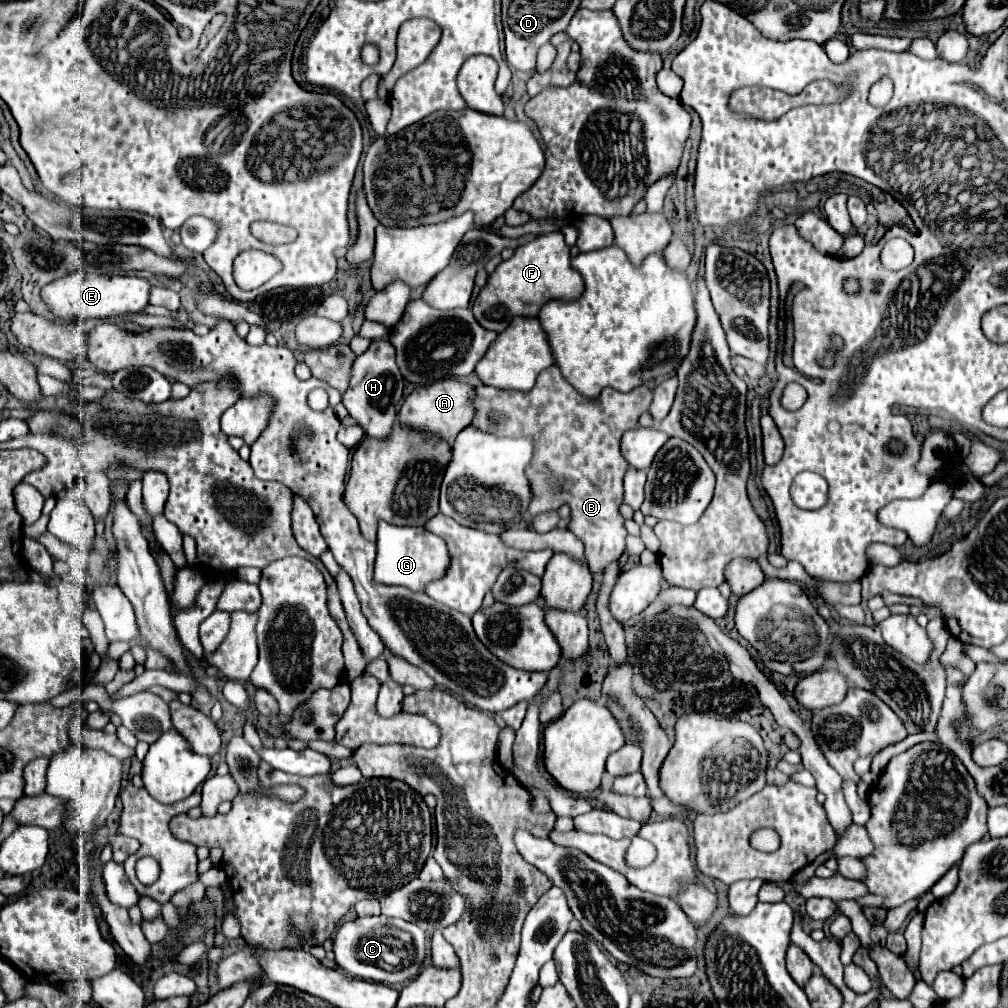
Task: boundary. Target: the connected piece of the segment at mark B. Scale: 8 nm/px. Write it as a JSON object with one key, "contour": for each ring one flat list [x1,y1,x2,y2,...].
{"contour":[[557,366,545,368,537,376,537,384,529,392,501,390,501,388,493,388,485,384,479,384,473,388,471,404,475,408,475,416,473,416,471,426,481,432,493,432,495,436,505,436,505,438,529,436,533,440,533,446,535,446,533,460,525,470,529,486,531,486,531,494,533,494,529,502,529,512,531,516,535,516,541,512,557,510,563,504,567,504,571,508,571,522,567,528,585,544,585,554,587,554,589,568,593,574,603,572,603,568,609,562,617,560,625,550,627,530,623,524,625,518,619,514,619,506,623,504,623,476,627,472,627,462,619,452,619,442,627,430,637,428,639,416,647,412,651,398,653,398,653,390,641,384,627,394,605,388,599,400,587,400,579,396,567,384,567,380,563,380]]}

